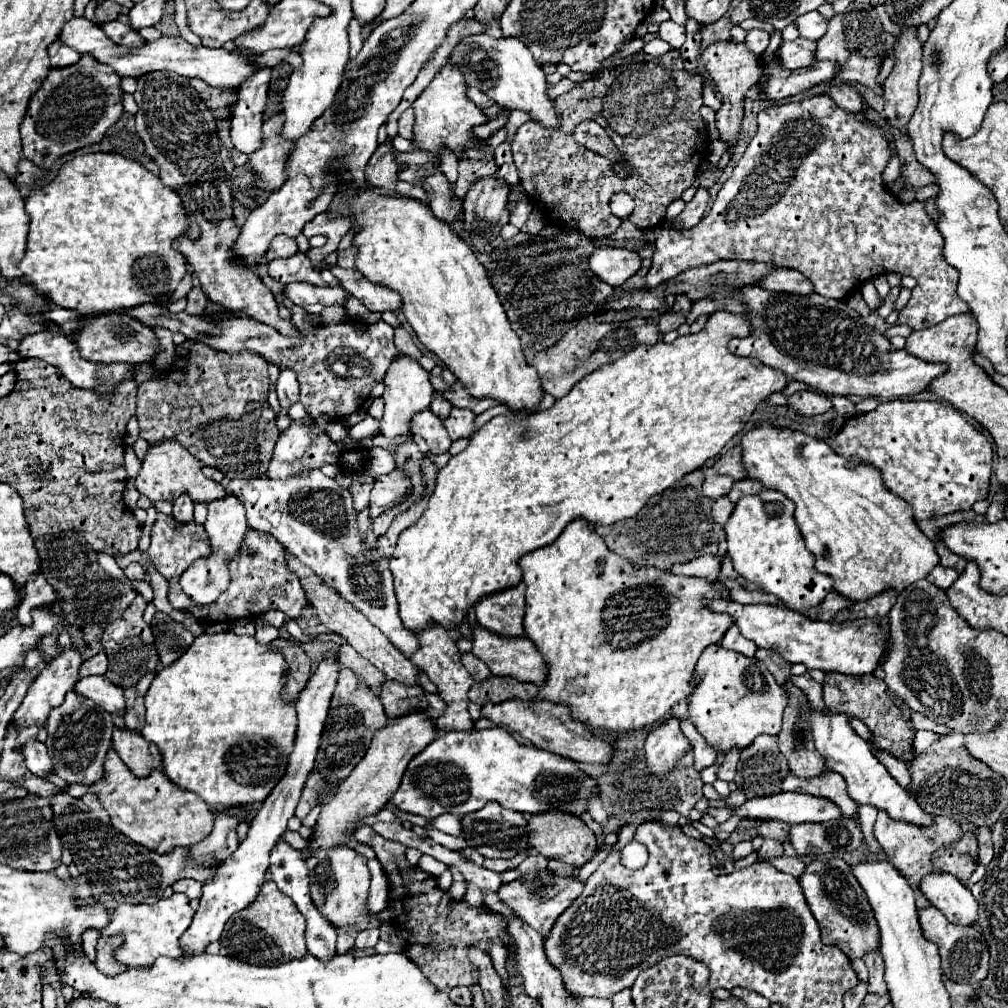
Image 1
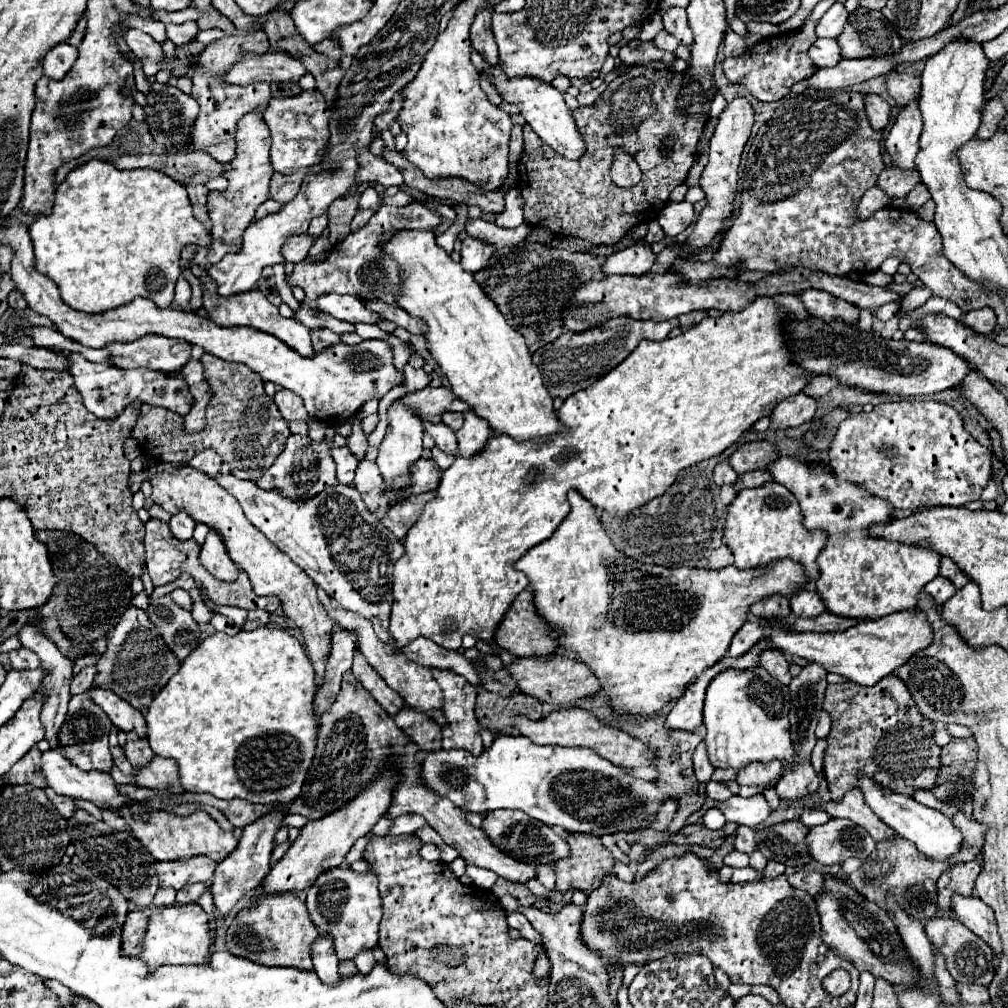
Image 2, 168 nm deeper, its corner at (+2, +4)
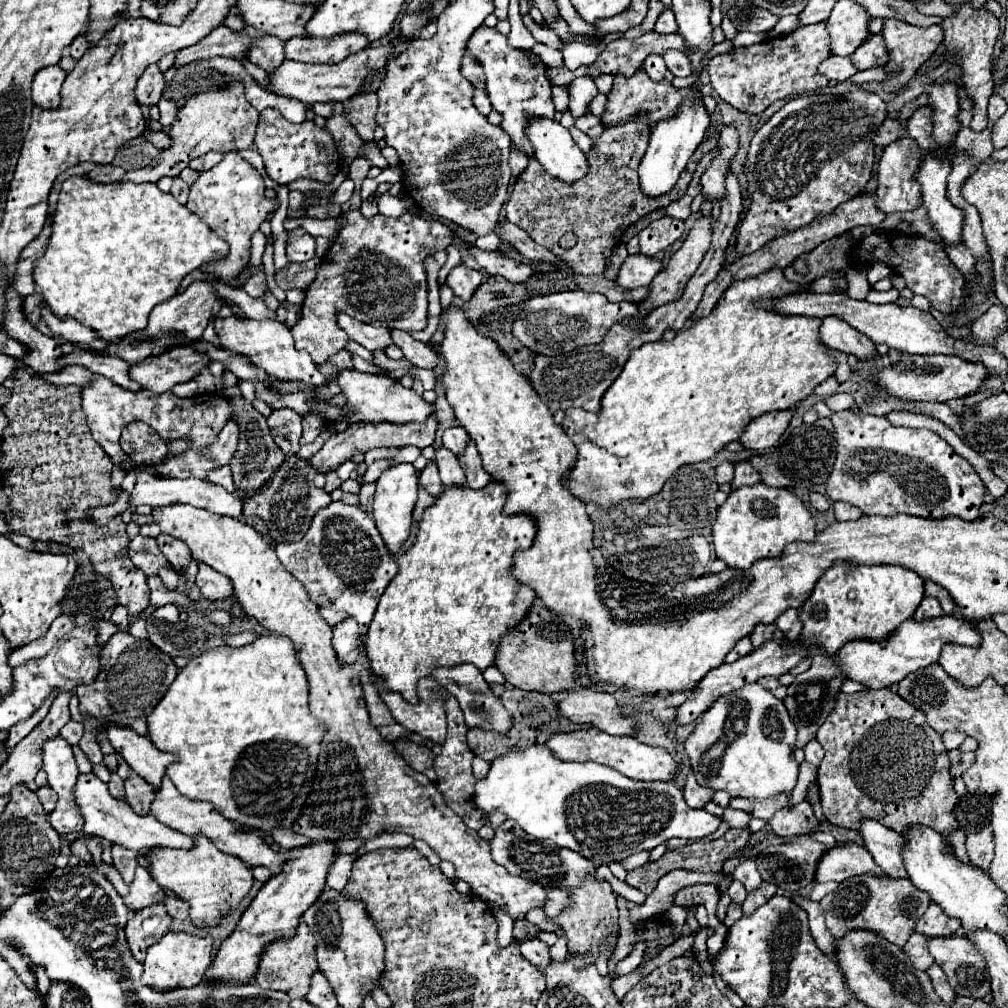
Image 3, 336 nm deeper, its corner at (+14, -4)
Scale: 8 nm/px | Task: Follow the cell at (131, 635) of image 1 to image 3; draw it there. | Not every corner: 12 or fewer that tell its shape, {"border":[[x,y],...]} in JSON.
{"border":[[117,631],[101,671],[75,689],[99,719],[103,765],[117,767],[105,723],[147,735],[147,715],[177,675],[147,639]]}

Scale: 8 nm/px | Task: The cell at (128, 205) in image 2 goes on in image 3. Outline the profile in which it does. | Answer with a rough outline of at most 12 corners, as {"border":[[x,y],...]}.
{"border":[[63,181],[43,301],[107,341],[225,241],[155,183]]}

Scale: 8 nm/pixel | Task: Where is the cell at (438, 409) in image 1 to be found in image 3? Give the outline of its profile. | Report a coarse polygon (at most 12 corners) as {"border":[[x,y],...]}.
{"border":[[449,427],[443,445],[461,455],[469,435],[463,427]]}

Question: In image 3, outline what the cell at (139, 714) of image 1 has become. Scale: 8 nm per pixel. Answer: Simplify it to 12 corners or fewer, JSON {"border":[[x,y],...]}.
{"border":[[135,771],[125,797],[139,815],[149,813],[153,787]]}

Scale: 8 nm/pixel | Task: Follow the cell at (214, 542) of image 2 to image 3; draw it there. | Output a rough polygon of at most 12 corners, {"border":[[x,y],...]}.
{"border":[[199,563],[197,587],[207,599],[233,595],[231,581]]}

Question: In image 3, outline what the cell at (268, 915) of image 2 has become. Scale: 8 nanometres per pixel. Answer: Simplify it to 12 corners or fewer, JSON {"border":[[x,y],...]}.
{"border":[[299,921],[289,939],[275,939],[255,981],[301,999],[317,971],[317,939]]}

